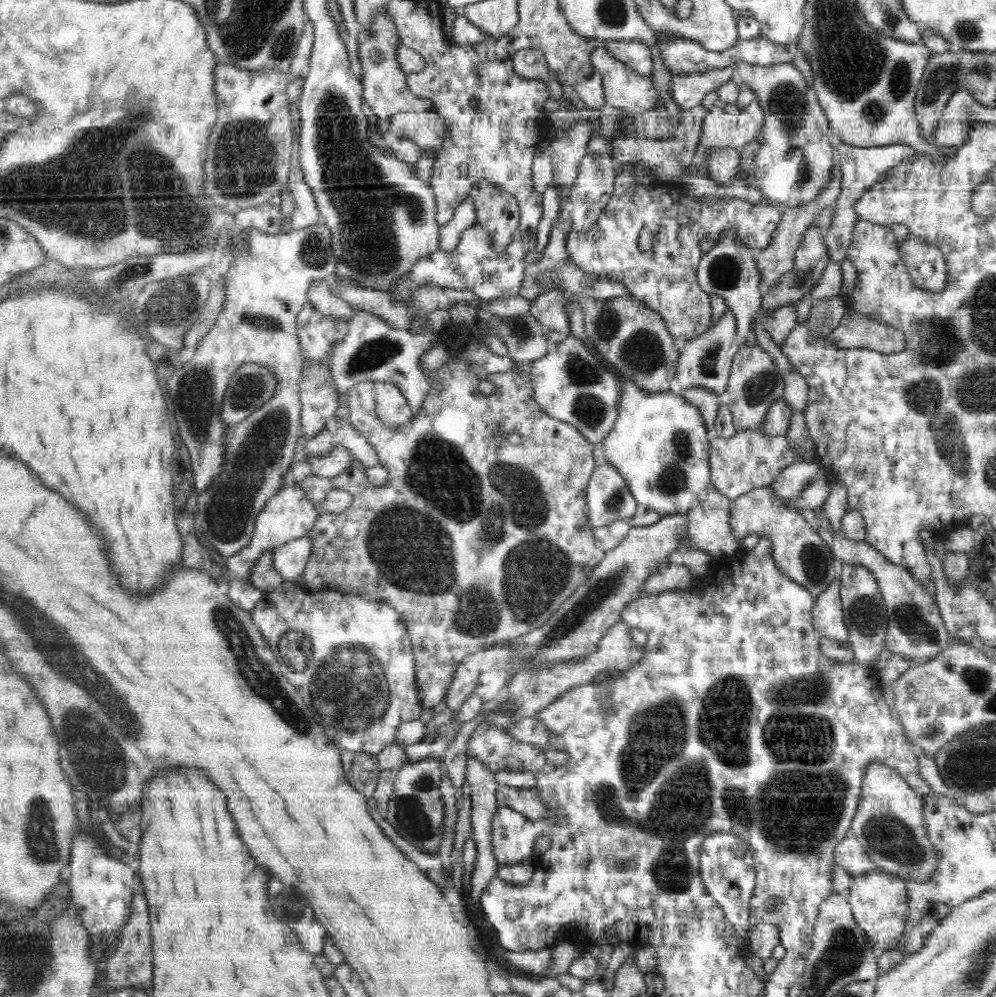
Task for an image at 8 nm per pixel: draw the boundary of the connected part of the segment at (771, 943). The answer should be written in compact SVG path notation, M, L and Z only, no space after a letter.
M760 923L750 930L750 954L746 957L746 965L760 978L764 978L764 981L766 974L763 961L771 957L772 950L777 944L781 944L778 926Z

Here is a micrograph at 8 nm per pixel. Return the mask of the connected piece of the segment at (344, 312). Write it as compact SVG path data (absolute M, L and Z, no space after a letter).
M322 279L312 282L307 292L307 302L311 302L322 316L334 316L347 321L353 315L353 306L333 294L327 284L328 280Z

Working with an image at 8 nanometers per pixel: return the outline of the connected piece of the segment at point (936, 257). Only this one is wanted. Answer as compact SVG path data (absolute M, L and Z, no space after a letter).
M909 233L899 246L906 268L906 278L924 291L942 291L948 281L946 261L942 251Z

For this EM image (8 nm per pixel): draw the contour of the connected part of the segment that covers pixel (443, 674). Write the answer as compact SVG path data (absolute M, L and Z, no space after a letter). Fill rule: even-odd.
M420 313L416 315L407 328L412 334L428 334L428 332L438 333L435 338L436 344L446 346L449 357L440 370L426 371L425 375L430 380L434 380L432 388L428 391L424 404L414 415L408 401L402 391L392 383L382 381L358 382L348 391L349 420L352 427L374 447L379 465L388 471L388 478L382 486L372 484L367 477L367 469L363 466L350 467L342 474L334 478L322 478L312 475L306 476L304 482L300 484L308 500L312 504L318 504L330 490L342 489L349 492L354 501L341 513L320 513L313 524L312 530L307 537L311 540L311 555L308 558L304 572L300 575L298 582L309 592L320 592L320 590L337 590L342 594L353 594L361 596L366 600L388 601L400 613L404 620L404 625L408 629L408 635L412 640L414 649L415 671L416 671L416 691L420 695L420 706L424 710L430 710L438 706L444 700L448 686L452 684L456 668L464 660L480 650L498 643L505 643L511 639L528 635L536 628L547 624L554 613L562 606L563 602L572 596L572 593L583 585L592 569L603 559L604 552L596 548L593 528L587 521L587 506L585 505L585 492L592 471L596 468L594 460L594 445L588 442L581 432L568 423L551 418L545 413L534 400L534 387L530 379L526 379L524 368L514 368L506 372L489 374L485 379L495 386L495 392L491 395L480 393L478 386L482 378L478 377L472 367L464 359L464 345L471 342L472 338L465 329L454 325L453 328L442 330L432 330L428 327L428 314ZM500 430L506 430L508 434L519 434L522 436L521 442L512 444L509 441L504 444L496 444L492 440Z

